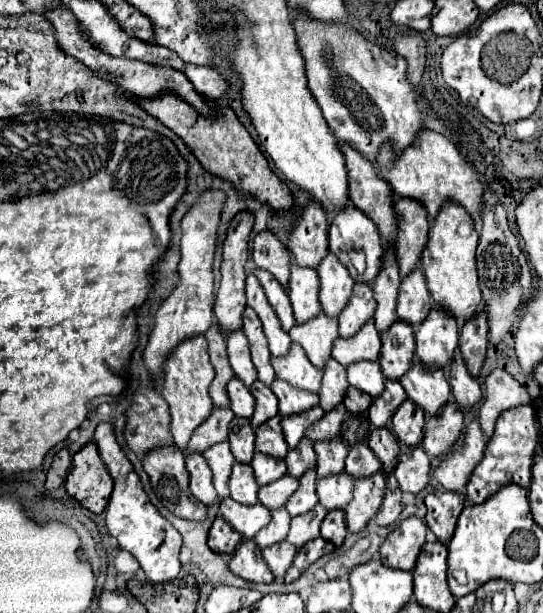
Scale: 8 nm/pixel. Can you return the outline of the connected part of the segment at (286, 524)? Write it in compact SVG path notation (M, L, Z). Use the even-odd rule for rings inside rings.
M286 508L272 510L272 522L266 528L262 528L252 540L260 548L266 548L266 546L272 546L276 542L282 542L288 534L288 528L290 528L290 516L288 516Z

